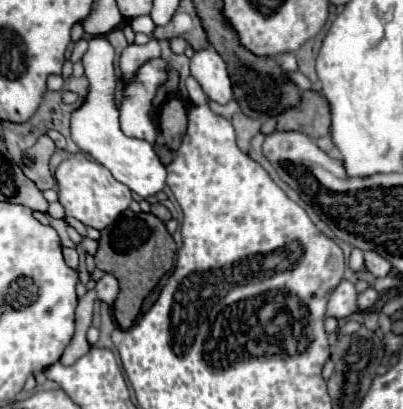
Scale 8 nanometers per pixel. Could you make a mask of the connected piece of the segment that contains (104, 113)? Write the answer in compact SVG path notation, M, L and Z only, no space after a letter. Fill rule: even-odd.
M96 36L88 40L88 52L82 58L86 78L88 78L88 94L80 108L72 112L72 140L78 148L92 156L96 162L106 166L116 180L126 184L132 192L148 198L160 192L166 184L166 166L160 162L154 146L146 140L130 138L120 128L120 110L116 104L116 72L114 72L114 48L104 36Z

